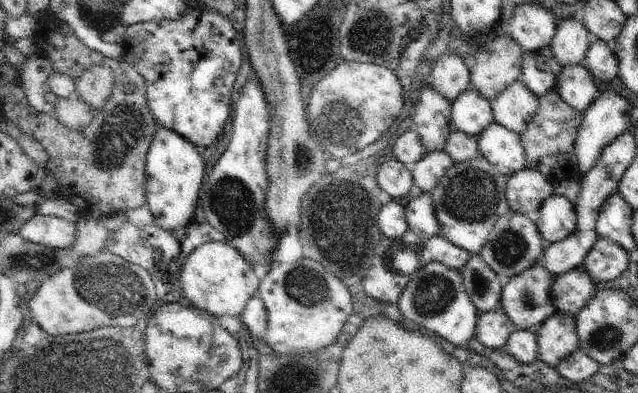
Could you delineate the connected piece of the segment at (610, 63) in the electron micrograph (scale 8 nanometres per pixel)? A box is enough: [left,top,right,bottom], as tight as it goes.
[583,38,618,82]

